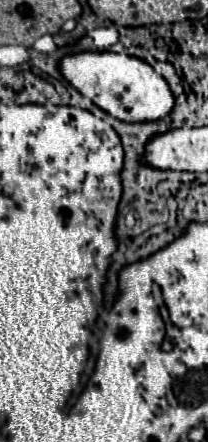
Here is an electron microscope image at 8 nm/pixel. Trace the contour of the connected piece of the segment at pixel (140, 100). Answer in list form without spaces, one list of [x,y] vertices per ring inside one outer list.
[[[77,53],[63,57],[61,73],[81,95],[125,123],[157,121],[167,117],[175,107],[175,95],[171,93],[167,81],[155,73],[151,65],[137,57],[121,53]]]

